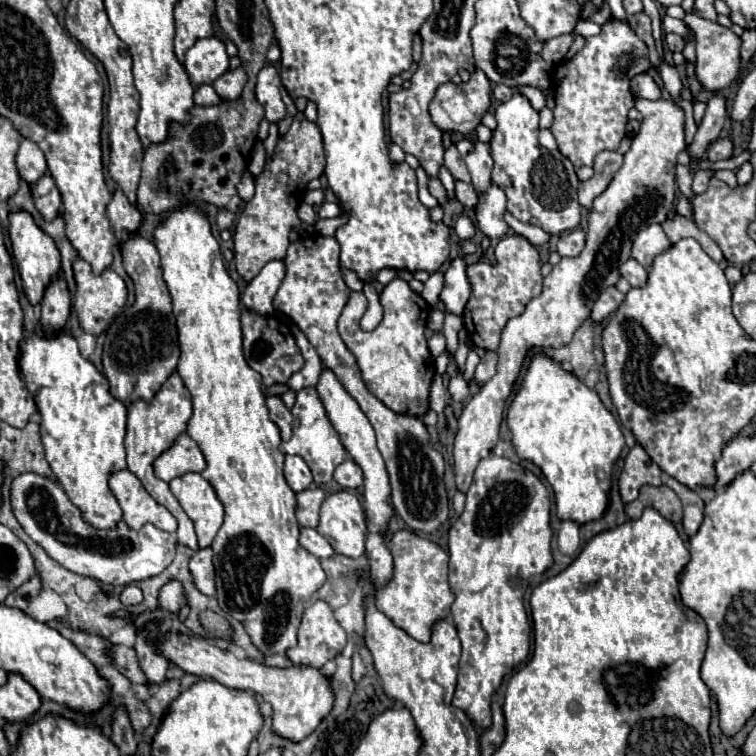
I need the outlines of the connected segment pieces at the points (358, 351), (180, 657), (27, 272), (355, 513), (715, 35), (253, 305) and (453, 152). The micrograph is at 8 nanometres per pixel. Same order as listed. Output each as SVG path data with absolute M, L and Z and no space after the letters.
M399 277L385 285L379 299L385 309L383 321L371 333L363 333L359 329L359 319L367 309L367 299L363 293L351 293L347 307L339 317L339 335L347 349L355 355L367 389L395 413L421 417L429 409L427 397L435 375L435 359L431 357L423 335L423 313L427 325L431 307L409 289L407 281Z
M149 619L143 625L135 623L135 631L147 631L149 641L153 643L155 651L163 655L167 661L175 663L185 673L193 673L197 677L209 677L219 681L225 687L231 689L243 689L253 691L261 695L271 707L273 707L273 733L279 737L301 741L307 735L315 731L319 721L331 711L333 707L333 691L329 685L329 679L325 679L317 669L313 667L289 667L289 669L277 669L263 663L255 663L251 659L237 659L231 651L217 647L213 641L203 637L185 635L179 631L167 631L165 635L159 633L157 621Z
M19 211L19 213L9 215L9 237L11 237L11 247L13 247L13 257L17 261L17 267L19 267L21 279L23 279L25 295L31 305L37 305L37 303L41 303L43 293L49 287L49 283L61 271L59 249L55 247L55 241L35 225L33 217L27 211Z
M337 491L325 499L319 511L317 531L329 539L331 547L347 557L365 553L365 511L351 491Z
M695 13L685 15L685 23L689 25L689 29L695 35L695 49L697 49L697 67L695 67L695 73L697 73L699 83L703 85L703 89L713 91L713 93L719 91L719 89L725 89L739 75L741 37L735 35L731 29L719 25L719 23L713 23L713 21L697 17Z
M275 259L269 261L261 273L249 281L241 301L247 309L253 309L261 315L271 315L273 313L273 297L281 285L285 277L285 261L283 259Z
M451 145L451 147L445 149L445 167L451 171L451 175L455 179L465 181L465 183L471 183L471 175L469 175L469 171L465 167L465 161L463 161L463 157L457 151L455 145Z

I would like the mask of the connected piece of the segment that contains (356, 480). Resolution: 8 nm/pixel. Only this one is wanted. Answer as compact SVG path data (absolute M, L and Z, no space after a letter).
M353 459L343 461L335 469L335 475L333 477L335 477L335 481L341 487L347 487L347 489L359 489L363 485L363 471L361 471L361 467Z

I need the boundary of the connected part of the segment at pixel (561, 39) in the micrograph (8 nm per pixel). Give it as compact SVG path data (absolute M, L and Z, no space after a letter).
M569 33L569 35L559 35L559 37L555 37L555 39L549 39L549 41L543 43L541 57L543 57L547 63L557 65L557 63L563 61L563 57L565 57L565 53L569 51L571 43L573 43L573 33Z

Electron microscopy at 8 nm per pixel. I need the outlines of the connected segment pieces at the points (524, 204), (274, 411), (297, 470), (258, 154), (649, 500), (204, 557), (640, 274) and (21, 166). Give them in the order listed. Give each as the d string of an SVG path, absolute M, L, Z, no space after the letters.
M515 91L509 101L497 107L495 119L497 129L489 141L495 163L491 181L505 191L507 211L523 223L541 227L549 235L577 229L581 217L581 207L577 203L579 179L569 161L565 169L559 153L551 153L539 145L539 113L531 107L529 99Z
M269 395L265 401L267 409L269 409L269 417L271 421L279 427L281 431L281 439L287 441L291 437L291 423L293 423L293 415L291 411L285 407L285 403L281 401L279 395Z
M285 455L283 473L285 473L285 479L287 479L289 487L295 493L307 489L313 483L313 477L311 477L311 471L309 471L307 463L297 455Z
M257 141L253 155L251 155L251 161L249 161L249 173L253 177L257 177L257 175L261 175L263 167L265 167L265 149L263 149L263 143Z
M645 485L639 491L639 497L635 499L635 503L625 505L625 513L629 517L637 517L635 513L639 513L643 507L655 507L667 521L671 523L681 523L683 519L683 509L681 509L681 501L675 495L673 489L669 489L667 485L661 487L653 487L653 485Z
M207 547L207 549L195 551L189 561L193 583L203 595L215 595L215 569L213 569L211 557L213 557L213 551L211 547Z
M629 259L627 263L621 265L621 275L623 275L633 287L645 287L647 271L645 271L635 259Z
M21 139L19 151L17 151L17 169L19 175L29 183L37 183L37 179L41 179L41 175L47 173L47 163L45 163L45 155L43 151L27 139Z

